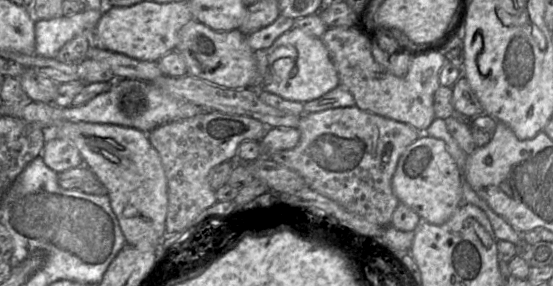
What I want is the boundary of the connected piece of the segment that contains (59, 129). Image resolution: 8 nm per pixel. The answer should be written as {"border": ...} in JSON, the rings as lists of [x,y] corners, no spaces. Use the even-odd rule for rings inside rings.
{"border":[[[63,122],[56,126],[53,131],[47,131],[50,136],[58,136],[62,139],[67,140],[73,144],[80,152],[83,162],[87,168],[89,168],[97,179],[104,185],[107,190],[107,196],[110,200],[110,206],[119,222],[120,229],[125,237],[126,244],[136,246],[141,241],[159,242],[166,234],[166,215],[168,205],[168,190],[167,180],[164,172],[164,168],[161,162],[161,158],[157,150],[151,145],[148,140],[148,135],[140,130],[124,127],[114,124],[98,124],[98,123],[87,123],[87,122]]]}

